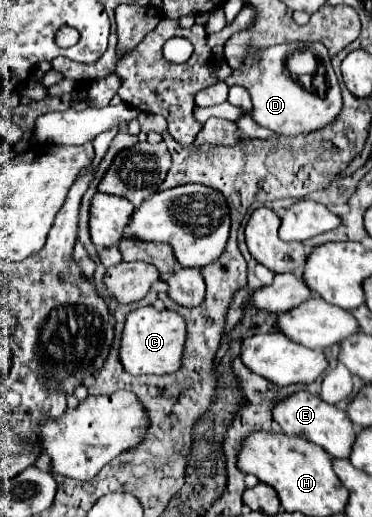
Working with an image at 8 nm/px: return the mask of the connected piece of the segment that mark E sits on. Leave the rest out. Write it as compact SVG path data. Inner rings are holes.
M299 391L283 399L281 403L275 405L275 423L283 429L283 433L303 437L311 443L317 443L337 459L349 459L351 455L351 449L355 443L355 429L353 429L351 419L347 419L345 411L331 407L329 403L323 403L323 399L319 399L317 395Z

